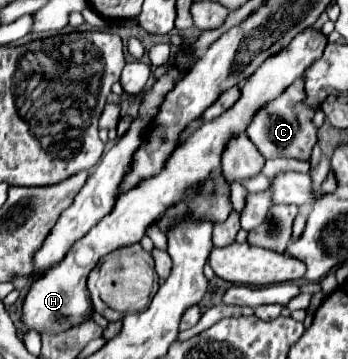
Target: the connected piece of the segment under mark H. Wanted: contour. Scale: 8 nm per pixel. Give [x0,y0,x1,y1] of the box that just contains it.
[21,29,327,335]

